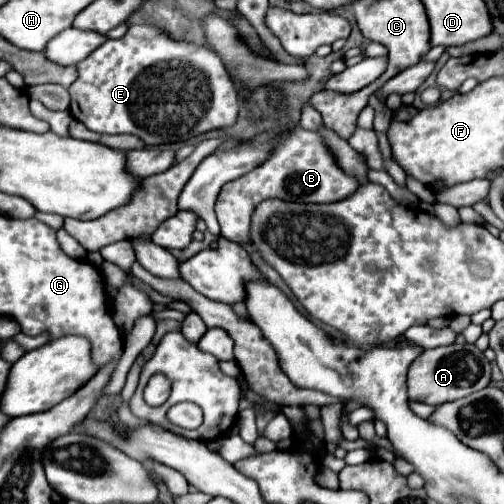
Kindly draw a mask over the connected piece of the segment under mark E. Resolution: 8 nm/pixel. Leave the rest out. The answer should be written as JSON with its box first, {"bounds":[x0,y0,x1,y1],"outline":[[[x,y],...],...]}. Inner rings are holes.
{"bounds":[69,25,237,147],"outline":[[[131,25],[125,37],[105,41],[77,63],[77,71],[79,79],[69,87],[69,111],[97,133],[131,133],[157,147],[237,121],[237,89],[219,55],[195,43],[179,43],[151,25]]]}

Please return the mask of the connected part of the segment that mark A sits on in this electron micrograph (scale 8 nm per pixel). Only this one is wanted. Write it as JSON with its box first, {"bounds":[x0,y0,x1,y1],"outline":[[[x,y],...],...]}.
{"bounds":[407,343,491,405],"outline":[[[453,343],[447,347],[425,349],[411,365],[407,373],[409,401],[441,405],[477,393],[491,381],[491,365],[483,353],[471,343]]]}

